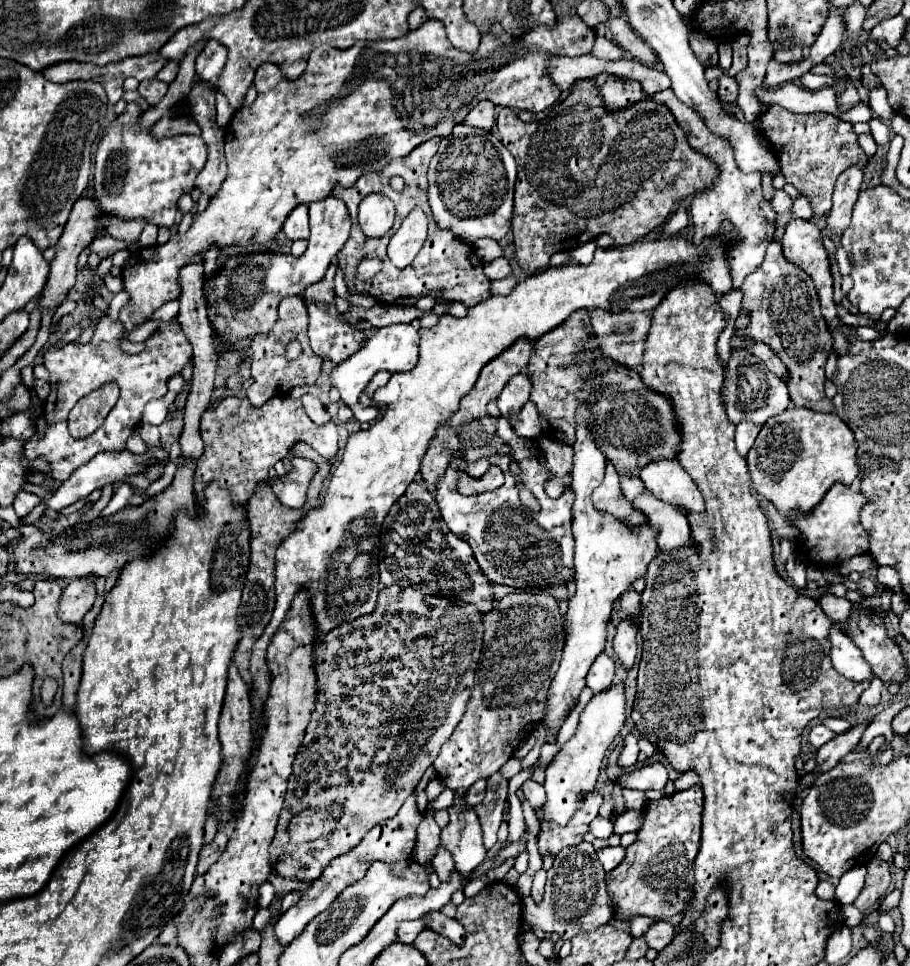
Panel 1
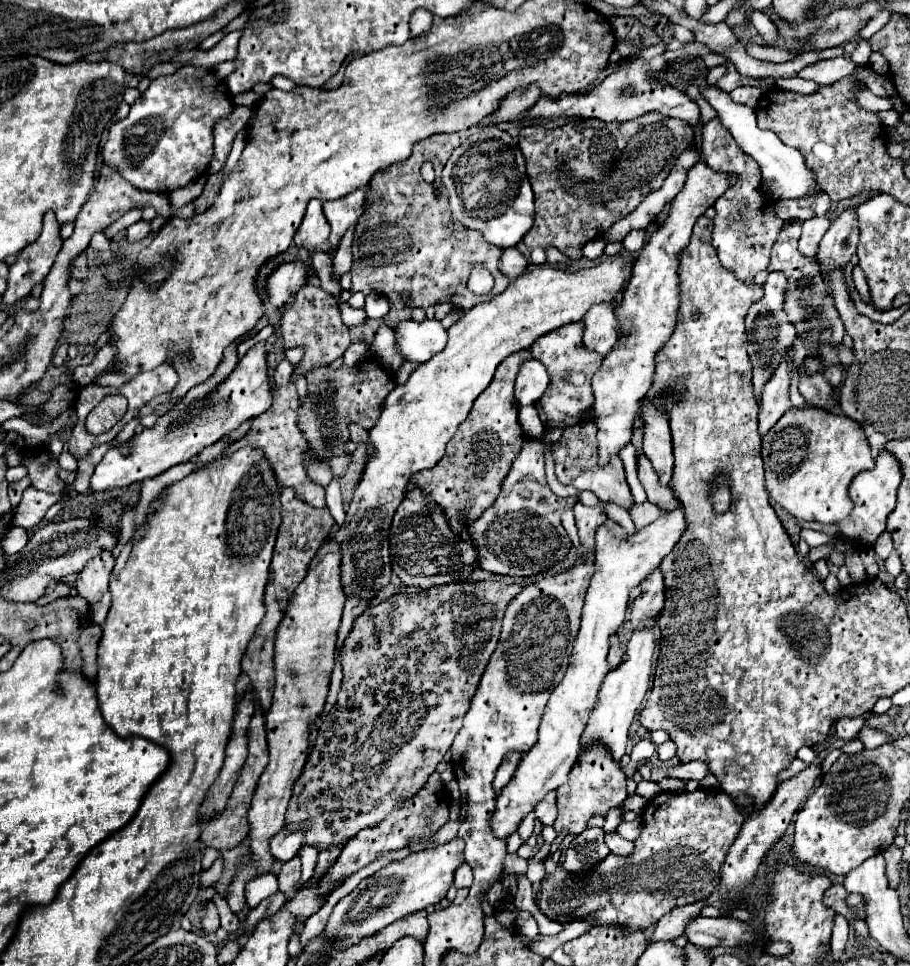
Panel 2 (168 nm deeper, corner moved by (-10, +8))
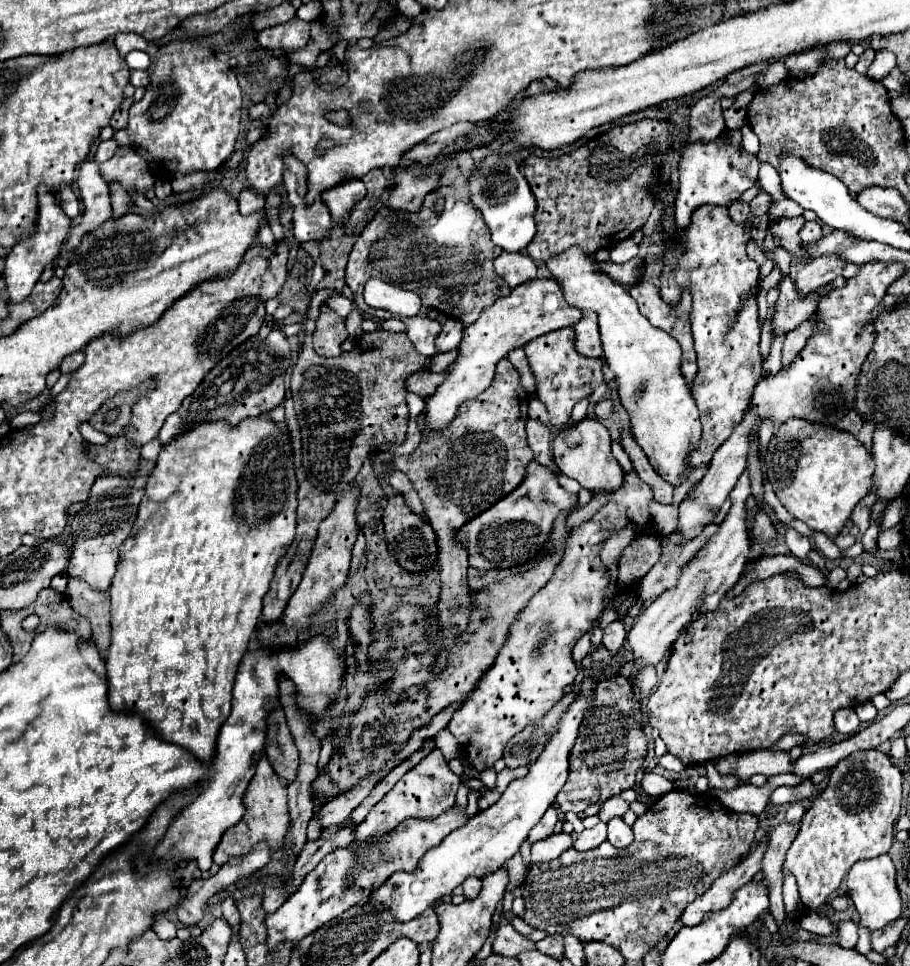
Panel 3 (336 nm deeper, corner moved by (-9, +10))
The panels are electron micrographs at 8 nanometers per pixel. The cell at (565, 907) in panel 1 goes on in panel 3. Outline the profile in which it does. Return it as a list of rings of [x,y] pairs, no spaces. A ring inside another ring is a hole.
[[[599,822],[595,828],[591,830],[583,830],[579,834],[579,838],[575,840],[573,848],[579,850],[579,852],[587,852],[587,850],[593,850],[597,848],[601,842],[607,840],[607,824],[605,822]]]

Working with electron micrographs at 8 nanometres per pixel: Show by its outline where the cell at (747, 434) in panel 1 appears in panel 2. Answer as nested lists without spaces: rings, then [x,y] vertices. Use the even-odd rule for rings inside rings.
[[[790,348],[780,360],[780,366],[772,374],[772,378],[764,386],[762,402],[760,402],[760,434],[766,434],[782,416],[786,410],[792,408],[788,390],[790,390],[790,372],[792,372],[792,360],[790,360]]]

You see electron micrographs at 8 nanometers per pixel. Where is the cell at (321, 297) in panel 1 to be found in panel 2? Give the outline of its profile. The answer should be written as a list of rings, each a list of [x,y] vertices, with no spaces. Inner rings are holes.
[[[350,228],[342,240],[340,240],[340,246],[336,248],[336,254],[334,254],[334,276],[340,278],[344,272],[350,270],[352,266],[352,252],[350,252],[350,246],[352,246],[352,238],[354,238],[354,228]]]

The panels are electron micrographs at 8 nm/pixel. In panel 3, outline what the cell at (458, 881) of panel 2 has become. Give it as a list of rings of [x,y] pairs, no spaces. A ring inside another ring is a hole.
[[[465,878],[465,882],[461,884],[463,890],[465,890],[465,898],[475,898],[481,890],[481,880],[479,878]]]

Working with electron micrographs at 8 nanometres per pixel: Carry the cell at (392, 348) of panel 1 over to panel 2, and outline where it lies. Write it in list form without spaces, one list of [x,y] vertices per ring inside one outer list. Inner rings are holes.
[[[406,320],[400,322],[394,332],[402,356],[420,364],[430,360],[430,356],[442,352],[448,342],[448,330],[438,320]]]

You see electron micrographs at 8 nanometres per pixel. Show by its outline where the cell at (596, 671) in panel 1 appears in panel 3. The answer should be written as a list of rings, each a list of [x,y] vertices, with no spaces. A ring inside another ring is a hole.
[[[611,622],[603,632],[603,646],[607,650],[613,650],[613,654],[617,654],[625,642],[625,634],[627,632],[625,632],[625,626],[621,622]]]

